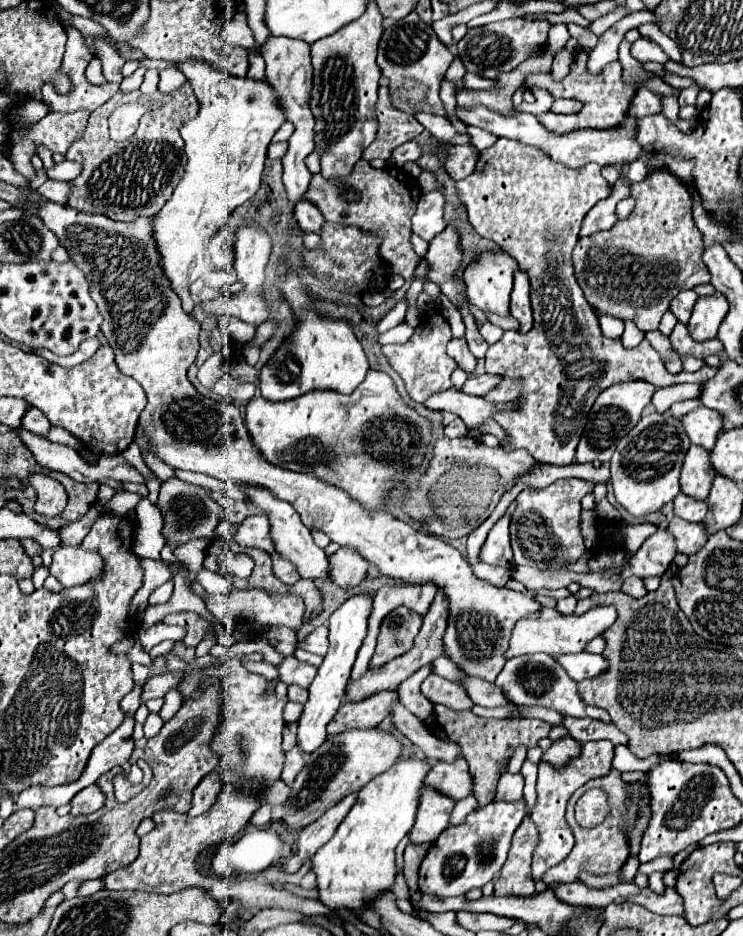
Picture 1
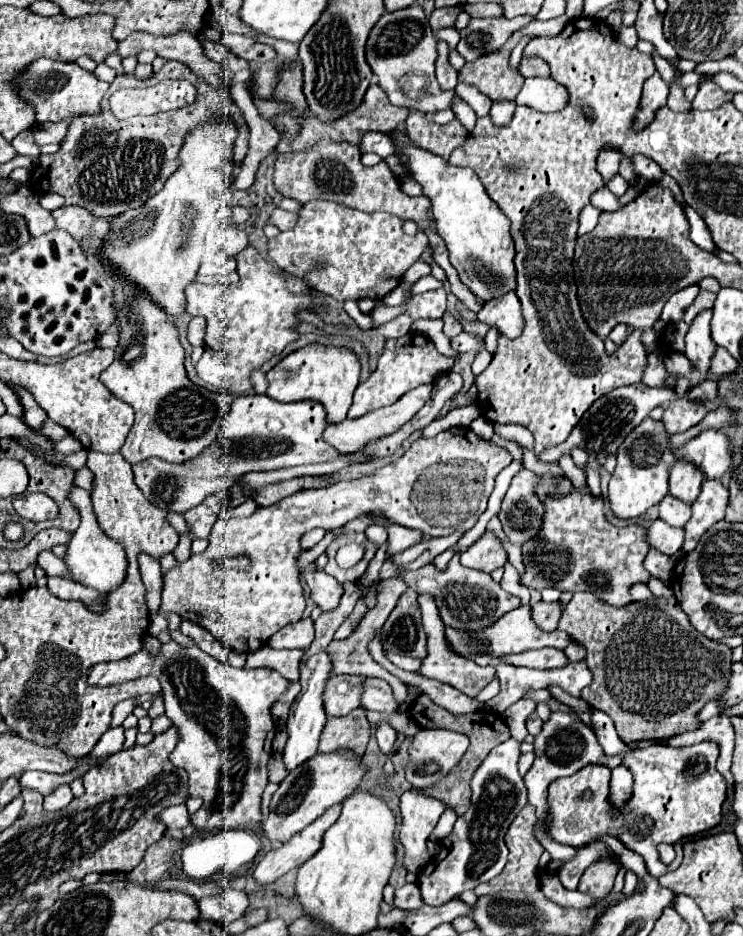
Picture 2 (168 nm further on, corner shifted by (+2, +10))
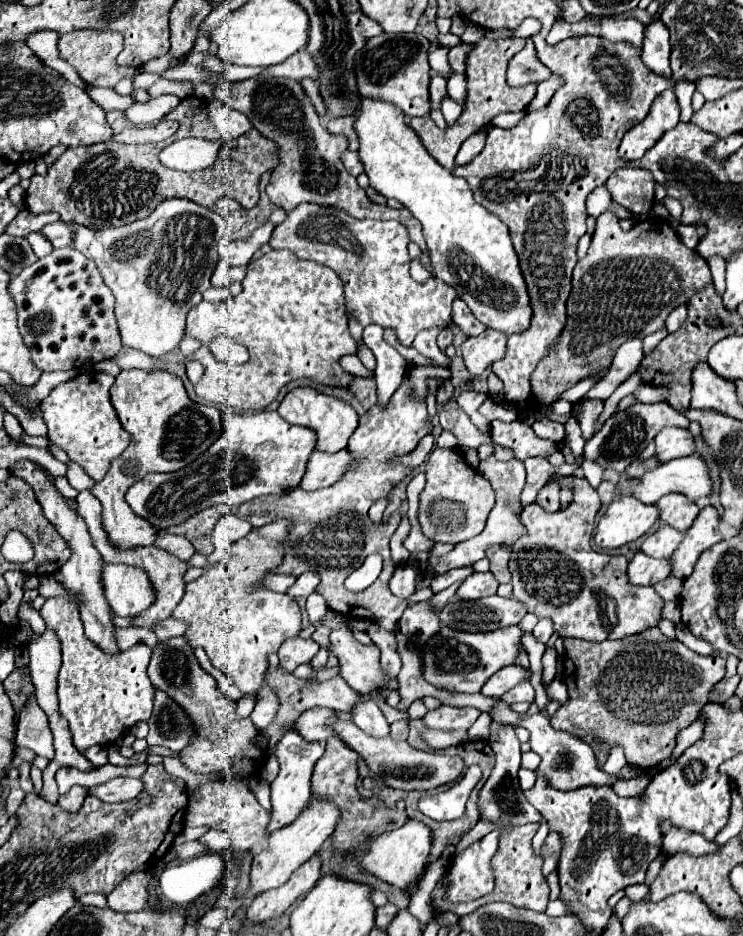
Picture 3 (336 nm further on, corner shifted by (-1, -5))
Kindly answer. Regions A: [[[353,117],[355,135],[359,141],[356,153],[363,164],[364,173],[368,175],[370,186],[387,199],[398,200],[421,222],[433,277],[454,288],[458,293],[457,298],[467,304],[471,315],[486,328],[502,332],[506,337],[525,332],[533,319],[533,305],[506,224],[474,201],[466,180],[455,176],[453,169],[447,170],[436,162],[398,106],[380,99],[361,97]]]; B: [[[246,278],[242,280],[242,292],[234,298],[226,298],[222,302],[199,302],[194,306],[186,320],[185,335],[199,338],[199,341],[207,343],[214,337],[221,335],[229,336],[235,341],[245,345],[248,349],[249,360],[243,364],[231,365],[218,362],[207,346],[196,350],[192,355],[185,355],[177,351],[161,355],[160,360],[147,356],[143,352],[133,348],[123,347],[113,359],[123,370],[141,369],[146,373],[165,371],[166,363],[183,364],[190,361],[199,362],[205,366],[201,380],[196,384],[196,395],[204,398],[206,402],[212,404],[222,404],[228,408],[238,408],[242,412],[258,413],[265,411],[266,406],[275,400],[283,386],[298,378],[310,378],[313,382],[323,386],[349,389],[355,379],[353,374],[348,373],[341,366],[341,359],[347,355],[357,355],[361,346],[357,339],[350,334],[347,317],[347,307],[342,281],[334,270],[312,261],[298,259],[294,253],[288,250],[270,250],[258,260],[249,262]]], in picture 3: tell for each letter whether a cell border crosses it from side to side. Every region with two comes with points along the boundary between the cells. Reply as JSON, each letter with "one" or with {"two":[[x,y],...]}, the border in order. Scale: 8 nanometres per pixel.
{"A":"one","B":"one"}

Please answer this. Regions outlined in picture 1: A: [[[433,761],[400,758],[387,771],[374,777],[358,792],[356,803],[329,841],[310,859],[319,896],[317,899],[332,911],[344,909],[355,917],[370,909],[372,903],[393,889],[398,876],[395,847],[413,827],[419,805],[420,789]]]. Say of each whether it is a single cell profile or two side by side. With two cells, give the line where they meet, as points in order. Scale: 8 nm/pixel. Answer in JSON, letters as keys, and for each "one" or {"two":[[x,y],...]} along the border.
{"A":"one"}

